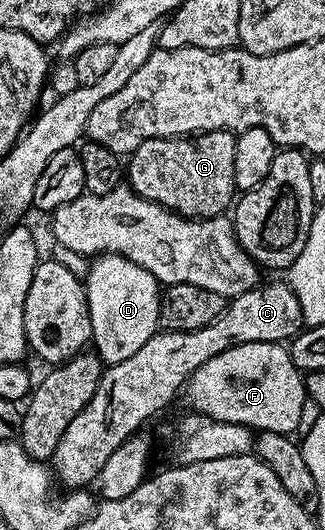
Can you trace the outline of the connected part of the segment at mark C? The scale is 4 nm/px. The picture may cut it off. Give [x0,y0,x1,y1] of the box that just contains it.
[52,282,303,489]

